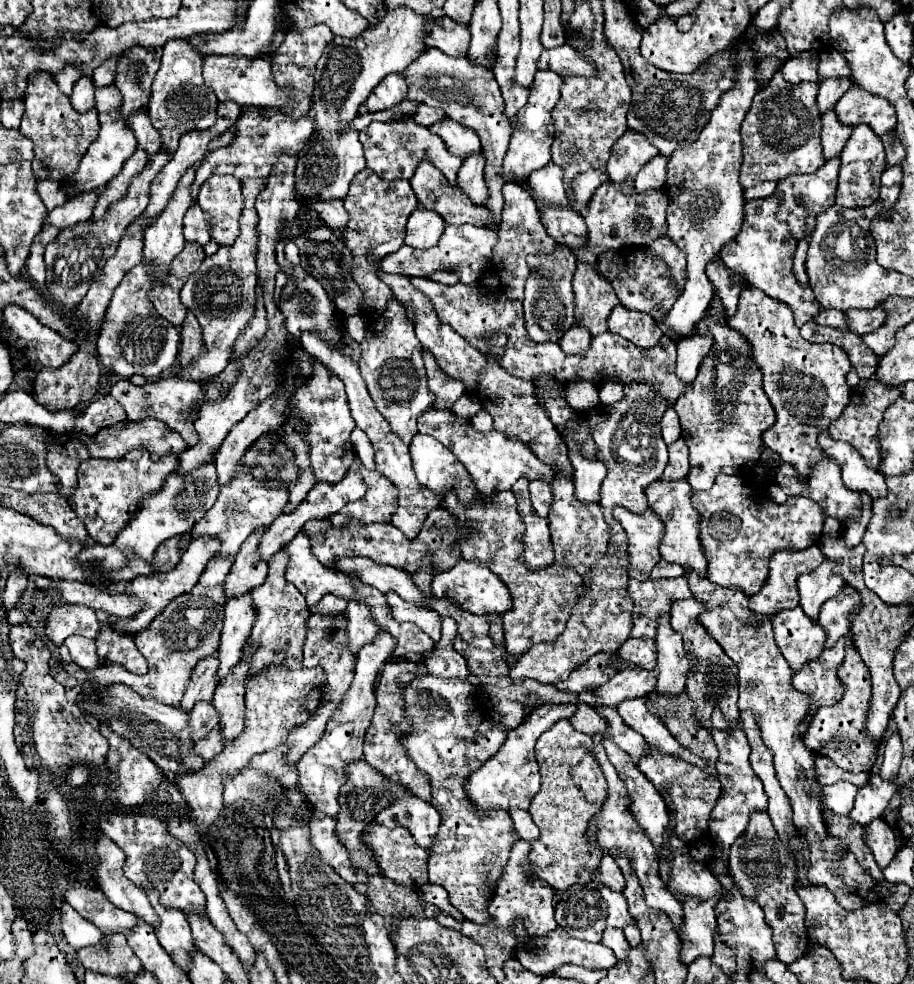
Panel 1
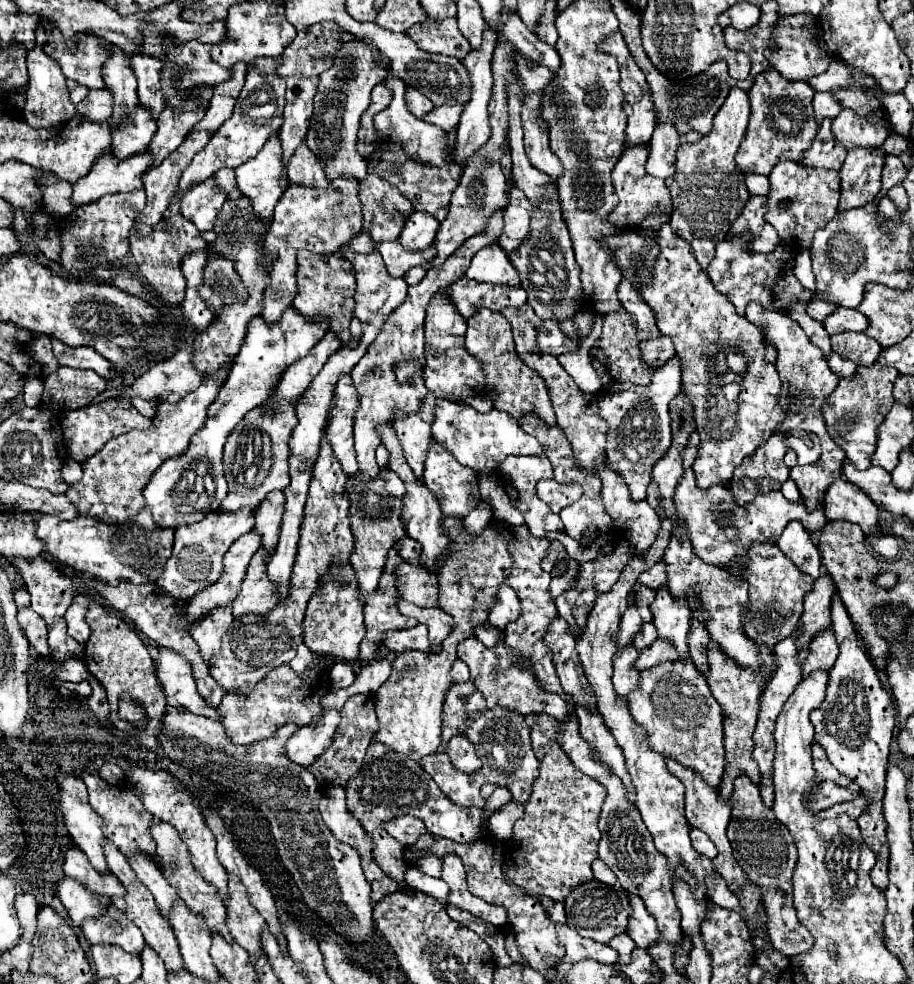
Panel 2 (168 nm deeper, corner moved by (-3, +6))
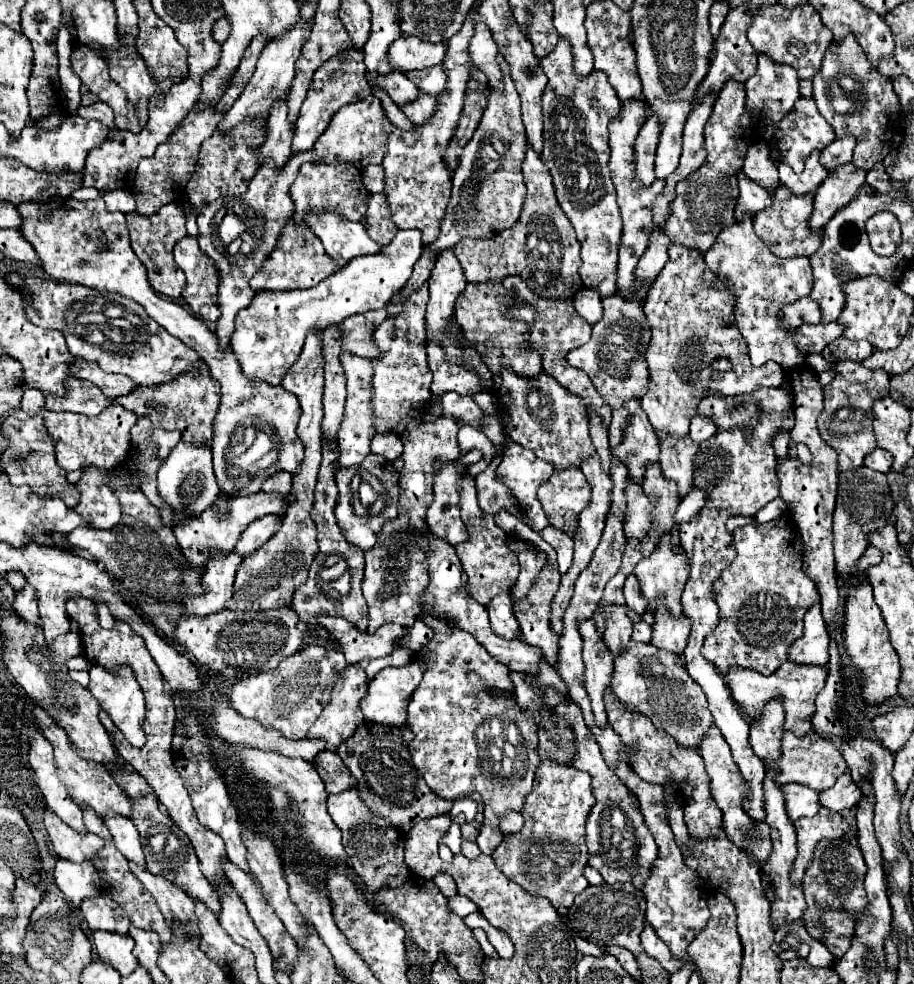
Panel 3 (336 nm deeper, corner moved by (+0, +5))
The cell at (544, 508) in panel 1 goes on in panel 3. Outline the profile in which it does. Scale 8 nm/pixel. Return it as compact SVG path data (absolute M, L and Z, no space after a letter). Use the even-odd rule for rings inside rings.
M558 471L538 489L538 499L552 527L574 535L576 515L588 505L590 487L582 471Z

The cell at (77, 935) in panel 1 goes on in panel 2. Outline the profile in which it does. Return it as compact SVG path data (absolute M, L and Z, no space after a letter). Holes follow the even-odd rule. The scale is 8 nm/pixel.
M61 878L59 886L57 886L57 894L61 898L61 902L65 904L73 926L81 926L87 918L99 918L103 916L105 908L107 908L107 900L103 900L97 894L91 894L91 890L87 890L87 886L83 886L83 882L75 882L75 878Z

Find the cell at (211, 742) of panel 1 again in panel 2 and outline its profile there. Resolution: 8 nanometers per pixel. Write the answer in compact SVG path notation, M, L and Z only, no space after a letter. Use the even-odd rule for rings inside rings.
M317 658L315 666L311 666L311 670L305 670L303 674L295 674L289 664L281 664L279 668L271 670L247 698L237 696L235 690L231 690L231 694L225 694L219 710L223 712L221 724L225 726L229 738L235 744L251 744L273 736L277 728L285 724L311 724L321 714L321 698L331 688L329 670L333 664L335 658Z

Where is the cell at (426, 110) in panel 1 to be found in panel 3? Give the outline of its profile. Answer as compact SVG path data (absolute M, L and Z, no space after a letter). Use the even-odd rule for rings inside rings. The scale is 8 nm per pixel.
M390 71L388 75L384 75L384 79L378 79L376 83L380 83L380 87L388 91L388 95L398 107L404 107L418 97L418 87L400 71Z

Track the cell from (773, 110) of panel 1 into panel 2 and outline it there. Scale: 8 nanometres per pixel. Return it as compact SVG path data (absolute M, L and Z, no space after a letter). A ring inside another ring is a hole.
M767 70L767 74L759 74L755 78L749 94L751 102L751 118L749 118L749 128L747 136L735 156L735 162L741 172L755 172L755 174L765 174L769 176L775 164L781 160L793 160L799 162L801 154L811 146L819 126L813 118L813 88L805 82L791 82L783 78L777 70Z

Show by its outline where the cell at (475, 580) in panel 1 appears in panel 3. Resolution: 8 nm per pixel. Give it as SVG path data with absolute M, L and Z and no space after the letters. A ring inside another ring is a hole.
M500 593L492 599L492 603L488 605L488 613L490 613L490 623L496 635L500 635L502 639L514 639L516 631L518 631L518 621L514 617L514 607L512 607L512 599L508 593Z

